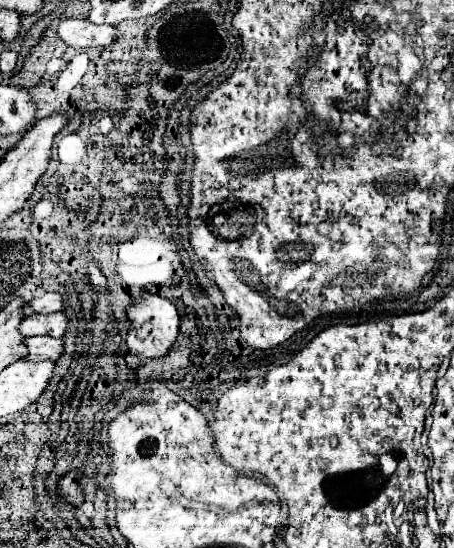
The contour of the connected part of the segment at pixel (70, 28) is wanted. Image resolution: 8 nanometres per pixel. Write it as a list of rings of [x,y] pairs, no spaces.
[[[60,17],[58,37],[72,47],[96,47],[110,45],[116,37],[116,29],[110,25],[94,25],[90,21]]]

